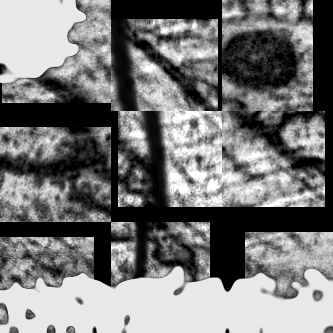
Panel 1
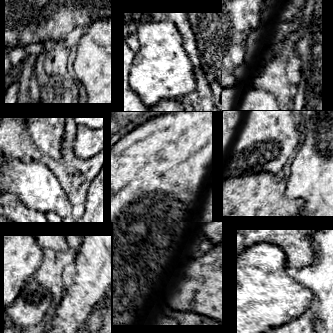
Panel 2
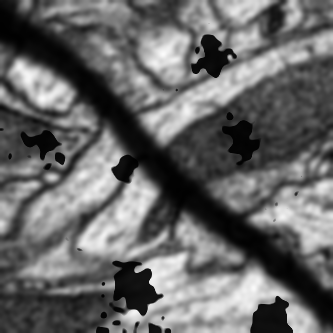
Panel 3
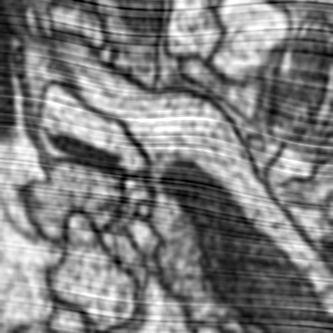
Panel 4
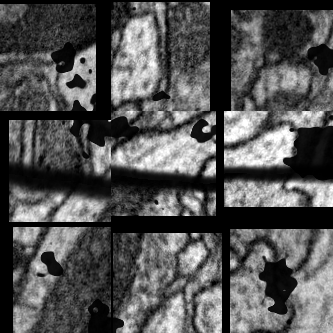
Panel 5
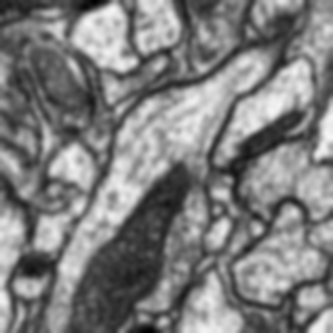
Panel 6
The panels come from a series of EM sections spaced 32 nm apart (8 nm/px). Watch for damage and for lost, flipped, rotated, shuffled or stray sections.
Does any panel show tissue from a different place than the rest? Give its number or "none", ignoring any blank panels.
1

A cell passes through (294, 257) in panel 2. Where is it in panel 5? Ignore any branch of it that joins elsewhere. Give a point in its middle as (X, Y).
(254, 192)

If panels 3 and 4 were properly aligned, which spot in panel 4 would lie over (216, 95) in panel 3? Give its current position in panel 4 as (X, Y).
(262, 215)

